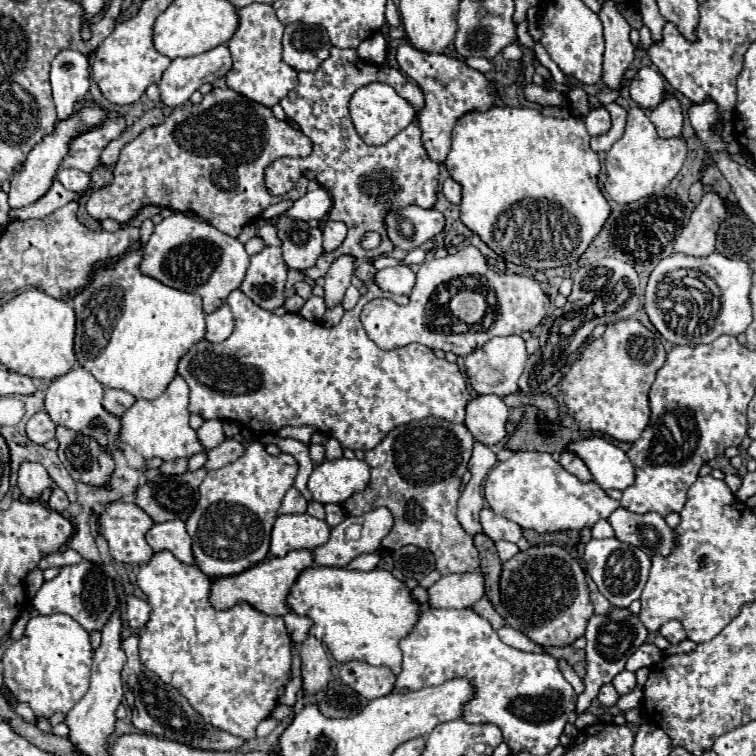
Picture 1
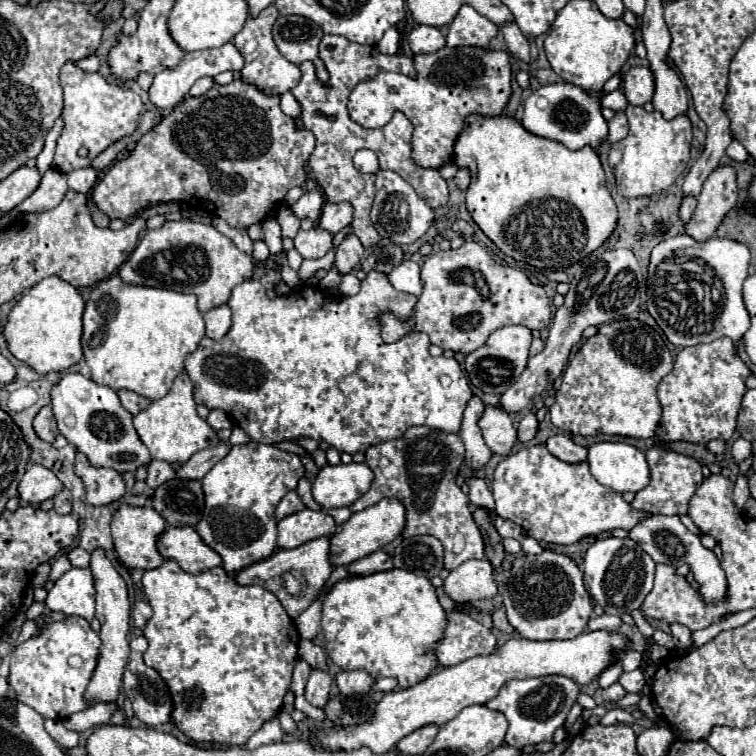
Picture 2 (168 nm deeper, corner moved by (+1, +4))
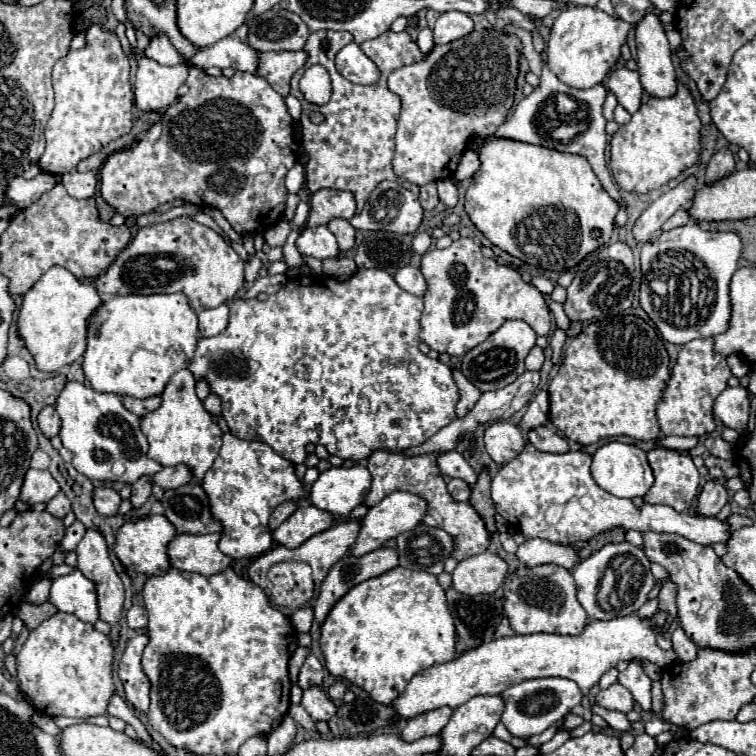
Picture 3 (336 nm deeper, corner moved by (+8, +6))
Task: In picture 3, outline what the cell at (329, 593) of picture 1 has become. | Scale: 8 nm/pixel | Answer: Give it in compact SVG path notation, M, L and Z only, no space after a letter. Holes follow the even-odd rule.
M394 567L352 587L334 605L320 631L320 649L330 675L364 689L374 701L382 705L392 705L392 701L404 693L410 679L420 671L432 665L448 663L456 657L456 629L444 589L440 587L436 575L430 575L426 571L408 571L404 567Z

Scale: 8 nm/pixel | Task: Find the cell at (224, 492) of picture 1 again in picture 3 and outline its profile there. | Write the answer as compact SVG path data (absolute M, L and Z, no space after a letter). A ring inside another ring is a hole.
M224 433L222 449L202 479L202 487L212 503L212 515L222 521L224 531L220 539L220 551L232 559L258 557L272 547L268 517L284 503L308 497L304 483L296 477L294 465L288 459L276 455L262 441L242 441L232 433Z

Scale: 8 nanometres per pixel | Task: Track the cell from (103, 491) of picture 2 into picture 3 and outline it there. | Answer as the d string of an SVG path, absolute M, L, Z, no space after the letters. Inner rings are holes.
M96 487L96 491L94 491L96 511L98 511L100 515L104 515L104 517L116 515L116 513L118 513L118 507L120 507L120 501L122 501L120 495L118 495L114 489L110 489L110 487L106 487L106 489Z

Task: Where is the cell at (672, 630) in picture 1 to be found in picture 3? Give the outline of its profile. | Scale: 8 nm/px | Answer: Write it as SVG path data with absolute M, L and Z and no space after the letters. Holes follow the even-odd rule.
M678 627L678 629L672 633L672 645L674 645L674 651L676 651L676 655L680 657L680 661L688 663L688 661L694 661L694 659L696 659L698 647L686 637L684 629Z

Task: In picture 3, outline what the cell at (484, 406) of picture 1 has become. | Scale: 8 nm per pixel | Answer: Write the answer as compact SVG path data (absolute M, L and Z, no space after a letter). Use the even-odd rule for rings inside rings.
M498 421L492 423L486 433L484 433L484 445L490 457L494 459L496 465L506 465L510 463L516 455L522 453L526 447L526 437L522 435L522 429L516 427L514 423L508 421Z

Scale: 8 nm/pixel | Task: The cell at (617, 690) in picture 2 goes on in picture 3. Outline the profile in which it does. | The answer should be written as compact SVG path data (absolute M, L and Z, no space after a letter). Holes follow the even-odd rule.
M614 683L612 687L600 691L596 695L596 703L600 707L606 707L606 709L614 709L614 711L622 711L622 713L628 713L632 711L634 707L634 699L632 699L632 693L622 687L620 683Z

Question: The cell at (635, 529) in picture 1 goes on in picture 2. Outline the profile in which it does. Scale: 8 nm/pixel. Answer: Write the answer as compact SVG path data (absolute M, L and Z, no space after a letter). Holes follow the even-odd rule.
M649 515L641 519L633 529L629 529L629 539L633 539L645 553L651 555L655 563L669 563L669 565L691 565L691 571L695 575L695 581L701 585L701 595L707 601L717 601L723 597L727 583L725 573L719 565L719 559L713 555L713 551L705 549L695 533L685 529L685 525L679 521L679 517L665 517L665 515Z

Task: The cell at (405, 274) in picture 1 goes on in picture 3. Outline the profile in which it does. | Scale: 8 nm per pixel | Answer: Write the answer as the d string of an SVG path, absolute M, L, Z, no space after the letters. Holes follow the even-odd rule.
M412 265L398 269L396 275L394 275L394 279L396 279L396 283L398 283L404 291L408 291L408 293L412 293L412 295L418 295L418 297L422 297L422 295L426 293L426 289L428 289L426 279L424 279L424 275L420 273L420 269L416 269L416 267L412 267Z

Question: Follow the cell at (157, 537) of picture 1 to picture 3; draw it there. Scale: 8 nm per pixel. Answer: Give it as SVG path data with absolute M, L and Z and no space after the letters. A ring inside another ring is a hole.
M220 533L176 535L168 545L172 567L200 575L216 575L234 565L234 559L218 549Z

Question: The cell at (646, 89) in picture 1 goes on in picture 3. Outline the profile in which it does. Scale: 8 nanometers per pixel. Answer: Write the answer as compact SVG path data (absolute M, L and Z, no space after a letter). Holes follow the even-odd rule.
M618 67L610 73L608 79L608 89L616 95L618 103L628 111L636 113L640 107L640 97L642 97L642 85L640 77L636 71L630 71L626 67Z

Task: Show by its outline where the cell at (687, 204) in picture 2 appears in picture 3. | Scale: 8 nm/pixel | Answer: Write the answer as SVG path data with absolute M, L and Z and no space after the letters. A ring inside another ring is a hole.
M680 209L680 211L676 211L664 225L662 225L662 231L670 231L670 229L674 229L674 227L680 227L680 225L686 225L690 221L690 217L688 217L688 211L686 209Z

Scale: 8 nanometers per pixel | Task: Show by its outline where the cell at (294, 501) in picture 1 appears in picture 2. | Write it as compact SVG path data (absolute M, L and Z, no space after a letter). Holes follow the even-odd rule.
M289 491L289 493L281 499L281 503L277 505L275 517L277 517L277 521L279 521L279 519L283 519L283 517L287 517L287 515L291 515L291 513L301 511L303 507L305 507L305 505L303 505L303 501L299 499L297 491Z

